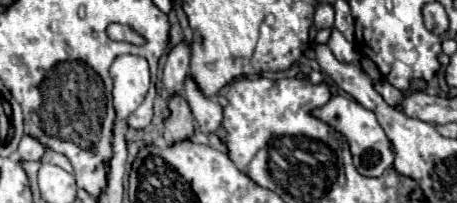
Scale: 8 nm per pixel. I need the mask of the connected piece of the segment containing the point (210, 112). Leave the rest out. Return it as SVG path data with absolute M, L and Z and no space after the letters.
M188 77L186 79L186 85L184 85L184 91L186 91L186 101L196 117L196 123L198 123L198 129L206 135L212 135L216 133L216 129L220 127L222 123L222 107L218 103L214 103L212 99L206 99L196 83Z

